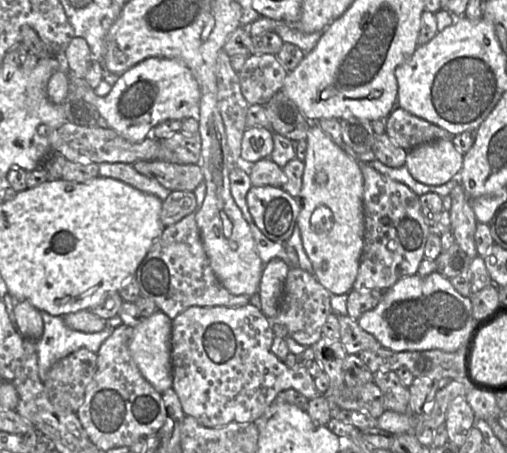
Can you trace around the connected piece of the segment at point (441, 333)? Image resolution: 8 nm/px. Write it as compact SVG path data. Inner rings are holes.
M434 271L427 276L420 276L416 273L397 281L384 291L381 301L374 309L360 316L358 324L363 330L372 334L382 347L392 351L439 349L455 352L465 345L475 321L471 299L460 294L451 284L450 279Z

